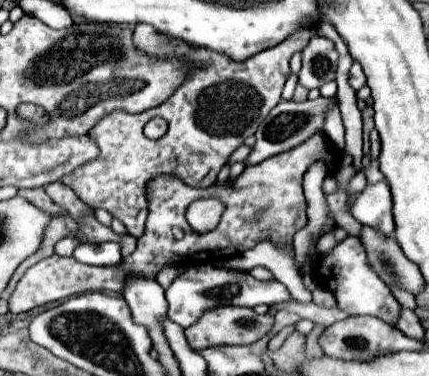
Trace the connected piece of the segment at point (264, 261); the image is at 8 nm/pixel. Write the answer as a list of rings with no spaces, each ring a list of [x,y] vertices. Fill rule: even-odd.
[[[258,242],[258,246],[246,250],[240,256],[234,256],[226,262],[226,268],[248,272],[254,266],[264,266],[274,274],[274,280],[282,282],[294,300],[308,304],[312,294],[304,288],[302,276],[294,266],[294,248],[274,246],[274,242]]]

